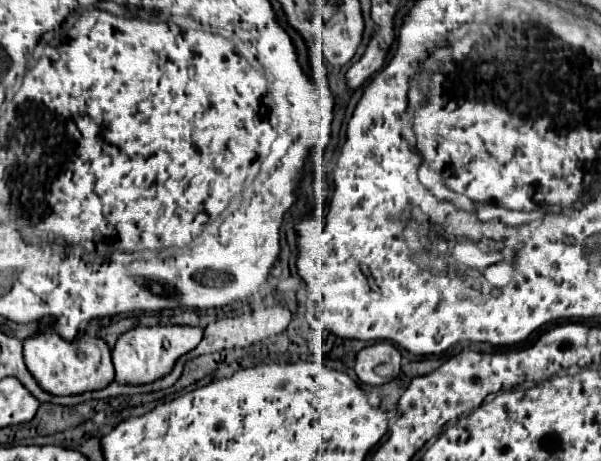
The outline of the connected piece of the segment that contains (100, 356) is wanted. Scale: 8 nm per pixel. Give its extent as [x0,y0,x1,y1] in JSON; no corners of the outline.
[23,330,115,396]

